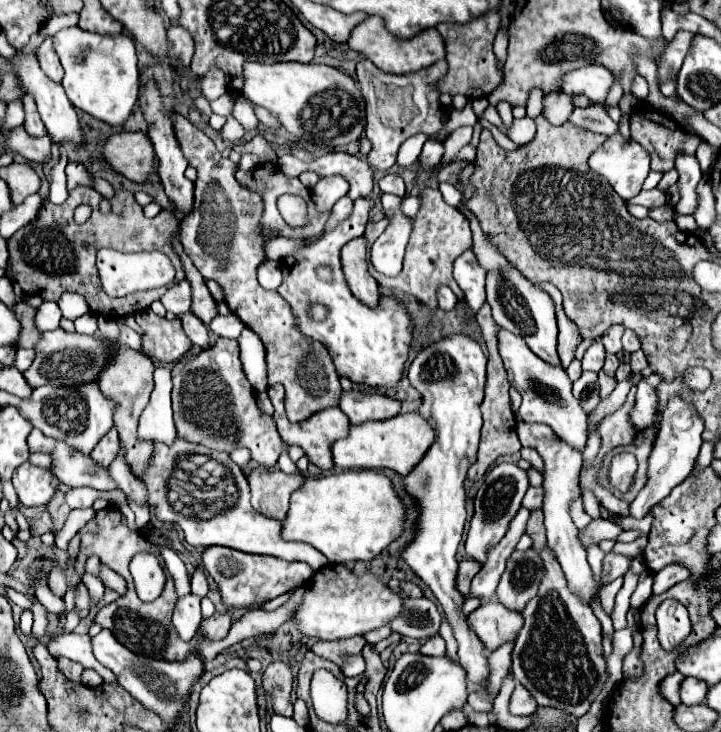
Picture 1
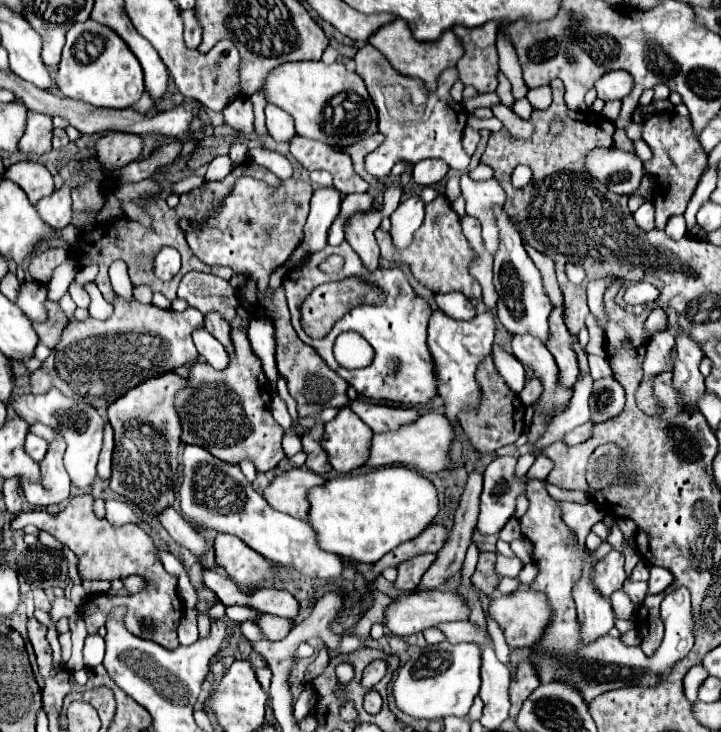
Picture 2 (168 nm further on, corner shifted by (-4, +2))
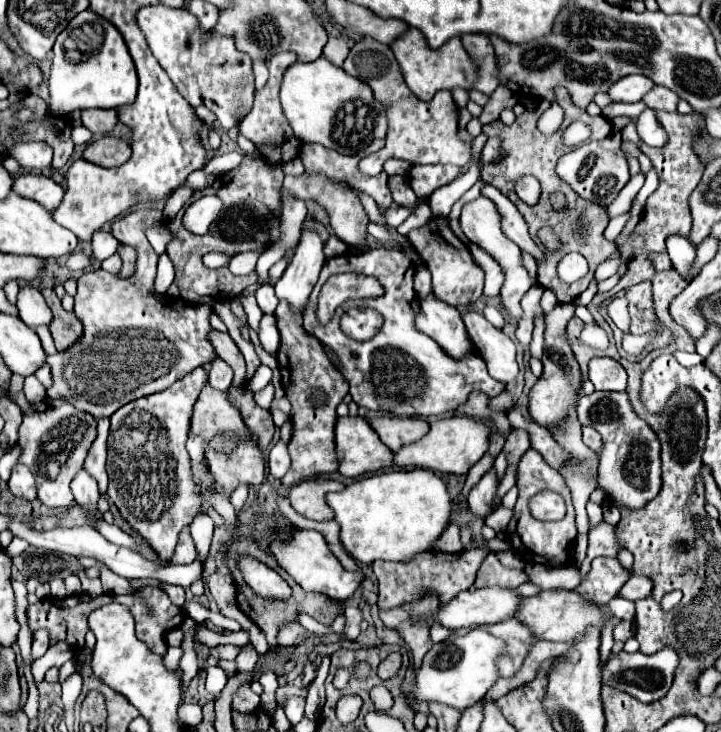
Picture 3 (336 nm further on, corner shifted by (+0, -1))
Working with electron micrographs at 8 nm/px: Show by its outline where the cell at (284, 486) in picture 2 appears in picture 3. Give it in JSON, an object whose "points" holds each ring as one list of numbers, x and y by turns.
{"points":[[314,477,314,479,306,479,298,485,294,485,290,489,290,503,292,507,302,513,308,519,314,521,330,521,334,519,334,511,328,507,326,503,326,495,330,491,342,491,346,485,334,479,326,479,326,477]]}

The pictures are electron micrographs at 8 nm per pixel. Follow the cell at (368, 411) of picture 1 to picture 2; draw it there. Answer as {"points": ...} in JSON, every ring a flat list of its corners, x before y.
{"points":[[356,398,350,402,350,408,362,418,364,424,370,426,372,432,388,432,398,430,402,424,408,424,418,418,416,408,396,408,396,406,384,406,376,402,368,402,364,398]]}

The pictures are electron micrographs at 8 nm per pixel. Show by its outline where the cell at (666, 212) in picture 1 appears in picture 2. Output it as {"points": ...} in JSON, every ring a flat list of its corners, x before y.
{"points":[[672,216,666,224,666,230,664,230,670,238,682,238,686,234,686,222,682,216]]}

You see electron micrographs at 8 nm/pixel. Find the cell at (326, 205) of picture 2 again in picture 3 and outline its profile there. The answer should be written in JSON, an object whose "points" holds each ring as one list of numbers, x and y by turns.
{"points":[[304,231,292,261,274,285,278,301,286,301,290,309,302,317,324,261,324,243,318,239,316,233]]}

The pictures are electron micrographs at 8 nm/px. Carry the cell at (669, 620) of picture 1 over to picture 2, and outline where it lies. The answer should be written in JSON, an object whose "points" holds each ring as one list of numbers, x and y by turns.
{"points":[[532,482,528,484,528,512,520,518,522,524,522,534,534,544,534,564,538,566,538,576,530,584,532,590,544,592,548,598,548,604,552,608,550,624,546,626,542,638,532,644,530,648,530,664,534,666,538,678,542,684,548,682,564,682,576,688,584,702,590,704,596,696,624,688,624,686,654,686,678,662,684,658,692,646,694,646,694,614,692,614,692,604,690,604,690,594,684,588,678,588,670,592,662,600,662,622,666,624,664,640,660,648,656,650,656,656,644,656,644,652,636,652,632,646,624,646,618,638,612,636,600,636,592,644,582,644,580,646,580,622,576,616,574,600,570,596,572,582,576,580,576,574,582,572,582,558,577,556,574,548,568,546,568,534,570,528,562,522,560,510,556,506,556,500,552,500,546,492,544,482]]}

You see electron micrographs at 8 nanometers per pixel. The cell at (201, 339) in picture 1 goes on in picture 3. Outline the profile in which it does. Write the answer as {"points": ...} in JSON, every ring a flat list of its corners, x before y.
{"points":[[216,357,210,365,210,385,218,391,226,391,232,383,232,369,228,369,228,363,224,363,220,357]]}

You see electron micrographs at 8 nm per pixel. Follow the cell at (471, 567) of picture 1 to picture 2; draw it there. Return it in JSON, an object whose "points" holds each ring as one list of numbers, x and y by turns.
{"points":[[480,552,476,570,470,578,472,584,480,592,484,592,486,596,492,596,494,590,496,590,496,584,498,584,498,578,496,578,496,572,494,572,494,558,496,558,494,552]]}

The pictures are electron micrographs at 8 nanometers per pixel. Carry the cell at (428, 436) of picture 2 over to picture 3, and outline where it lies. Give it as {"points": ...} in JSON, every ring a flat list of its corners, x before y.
{"points":[[468,415,434,419,430,421,430,431,420,441,406,445,404,449,394,453,394,465,400,467,412,465,412,467,426,467,442,473,468,475,470,467,476,465,482,459,482,455,488,451,488,439,490,439,490,425,486,425,480,419,472,419]]}

